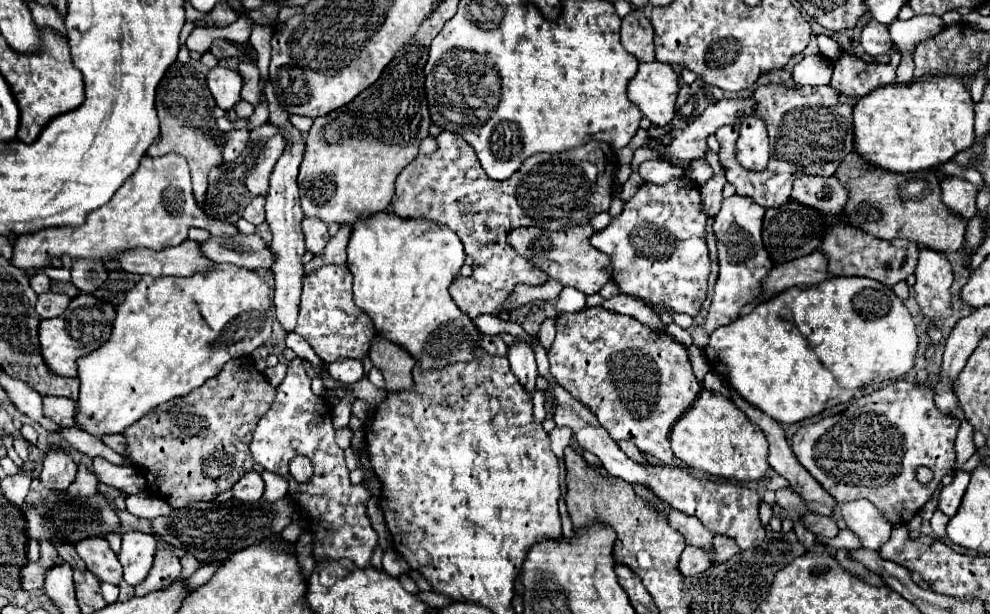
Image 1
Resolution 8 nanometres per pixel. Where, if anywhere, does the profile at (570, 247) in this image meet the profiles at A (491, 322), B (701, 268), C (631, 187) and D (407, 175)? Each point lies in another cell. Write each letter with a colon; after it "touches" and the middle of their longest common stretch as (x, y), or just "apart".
A: apart
B: touches (603, 253)
C: apart
D: touches (520, 254)

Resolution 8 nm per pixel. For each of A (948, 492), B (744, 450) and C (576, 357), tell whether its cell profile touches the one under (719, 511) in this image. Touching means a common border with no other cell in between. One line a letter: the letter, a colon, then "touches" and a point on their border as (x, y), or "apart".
A: apart
B: touches (715, 478)
C: touches (587, 409)

